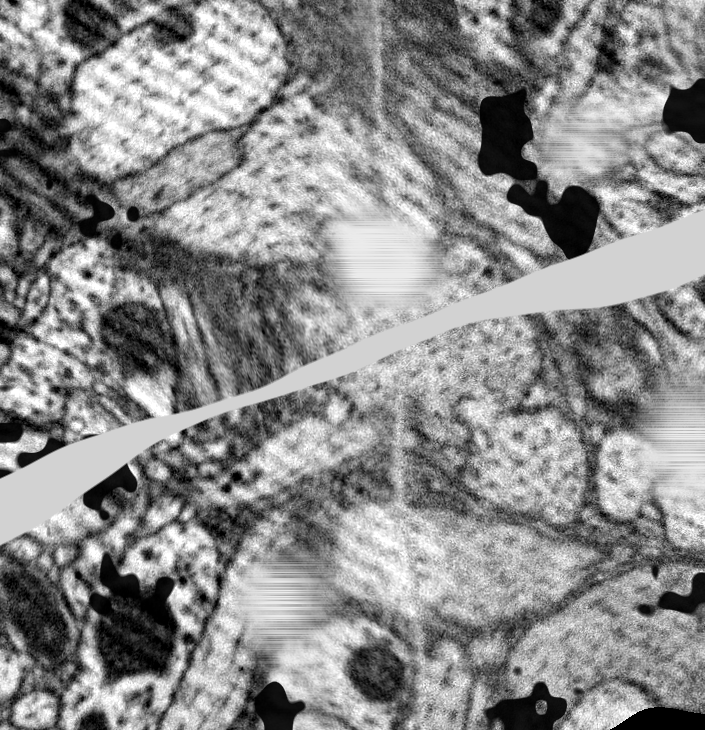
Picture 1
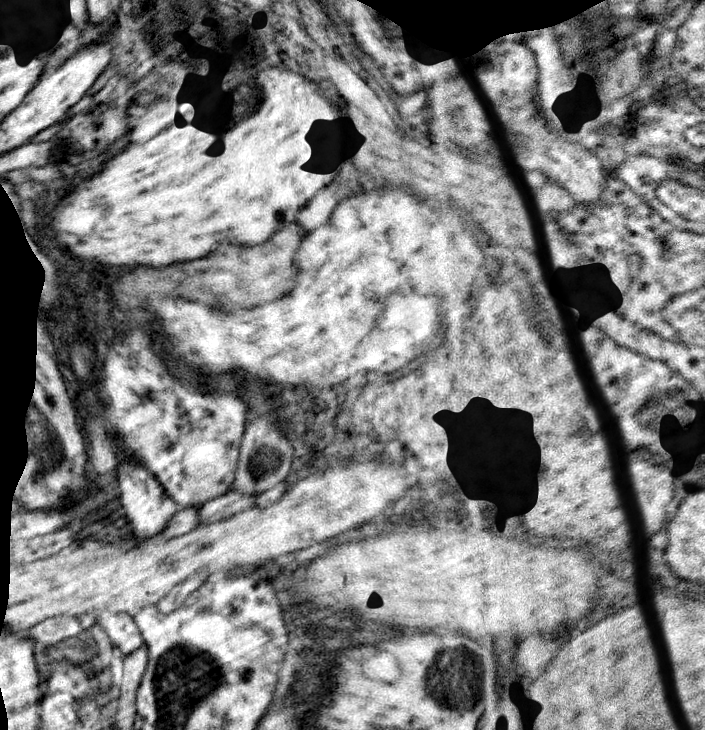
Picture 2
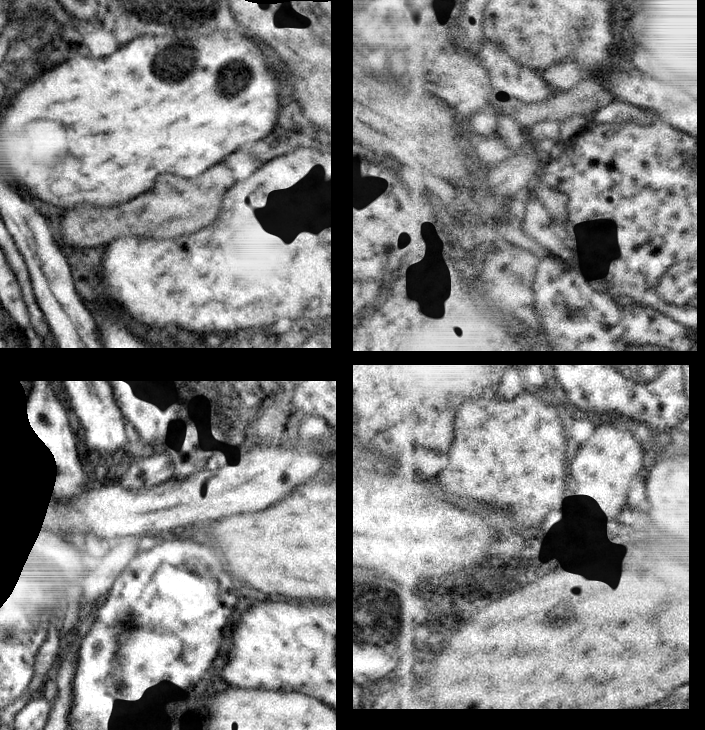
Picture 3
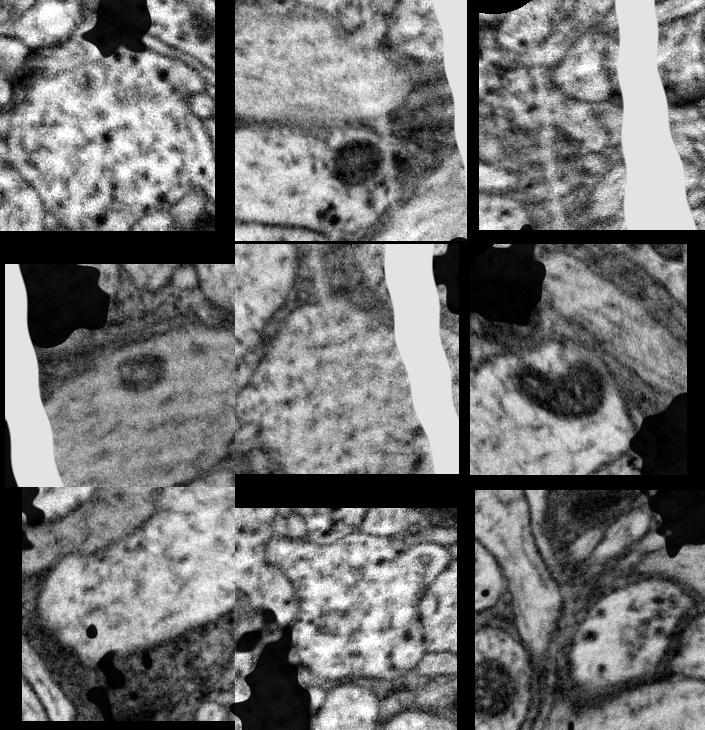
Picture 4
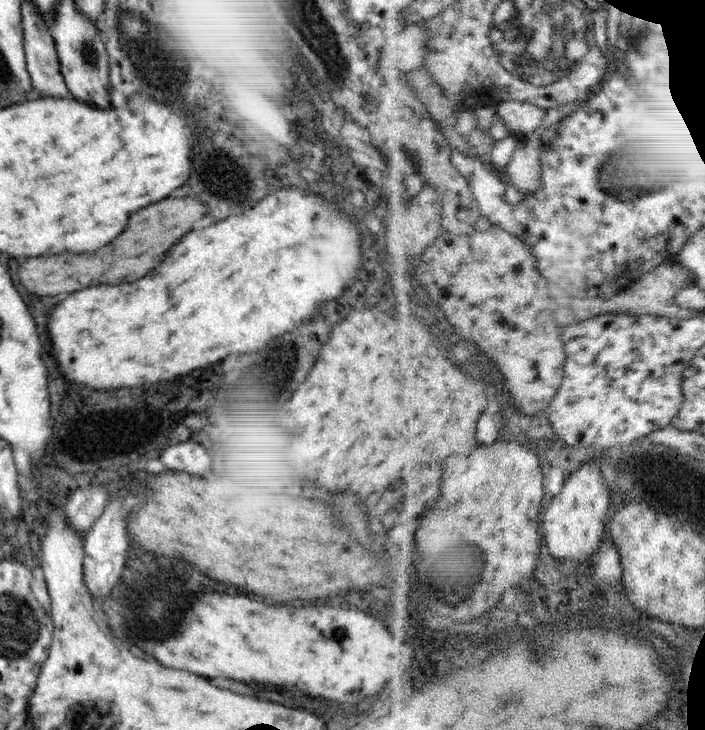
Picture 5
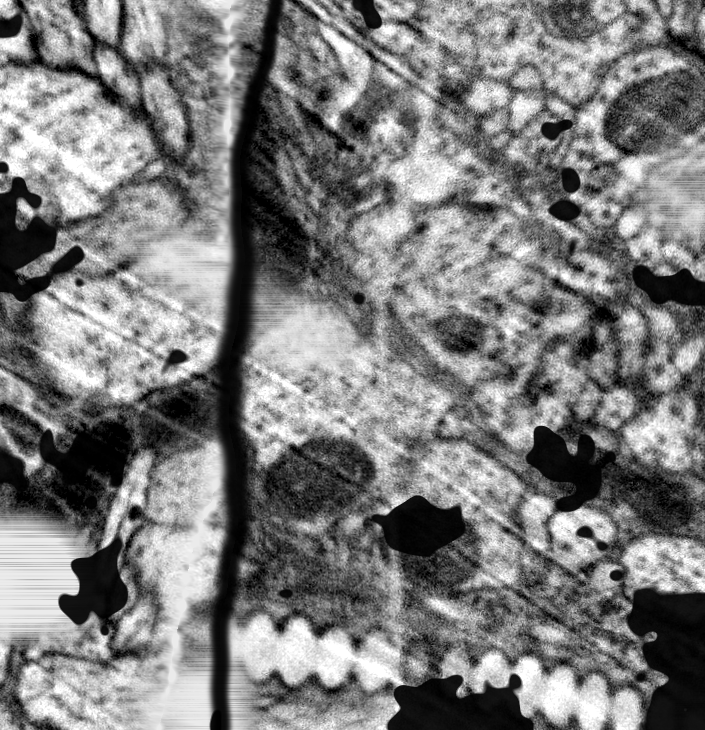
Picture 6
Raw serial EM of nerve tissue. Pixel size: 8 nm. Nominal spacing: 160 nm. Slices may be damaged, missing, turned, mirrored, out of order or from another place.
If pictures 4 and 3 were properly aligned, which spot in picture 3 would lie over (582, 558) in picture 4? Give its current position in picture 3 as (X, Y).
(122, 517)

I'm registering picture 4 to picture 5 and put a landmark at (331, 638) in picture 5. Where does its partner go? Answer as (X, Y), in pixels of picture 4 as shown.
(323, 164)

